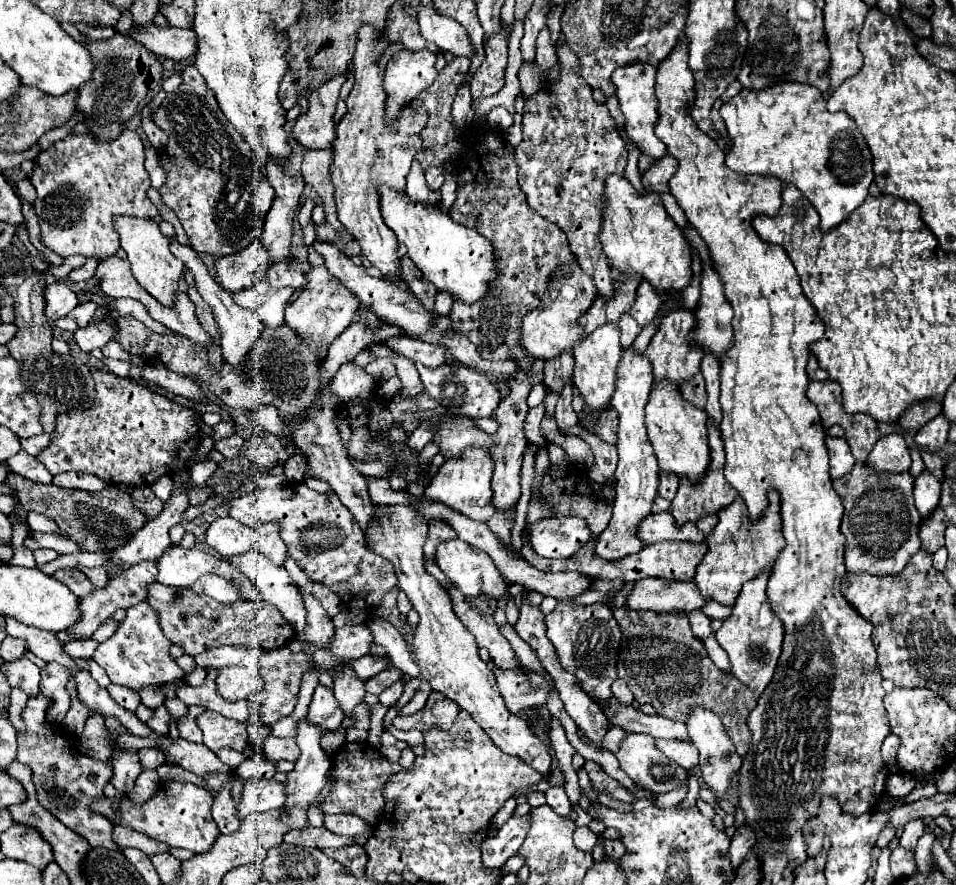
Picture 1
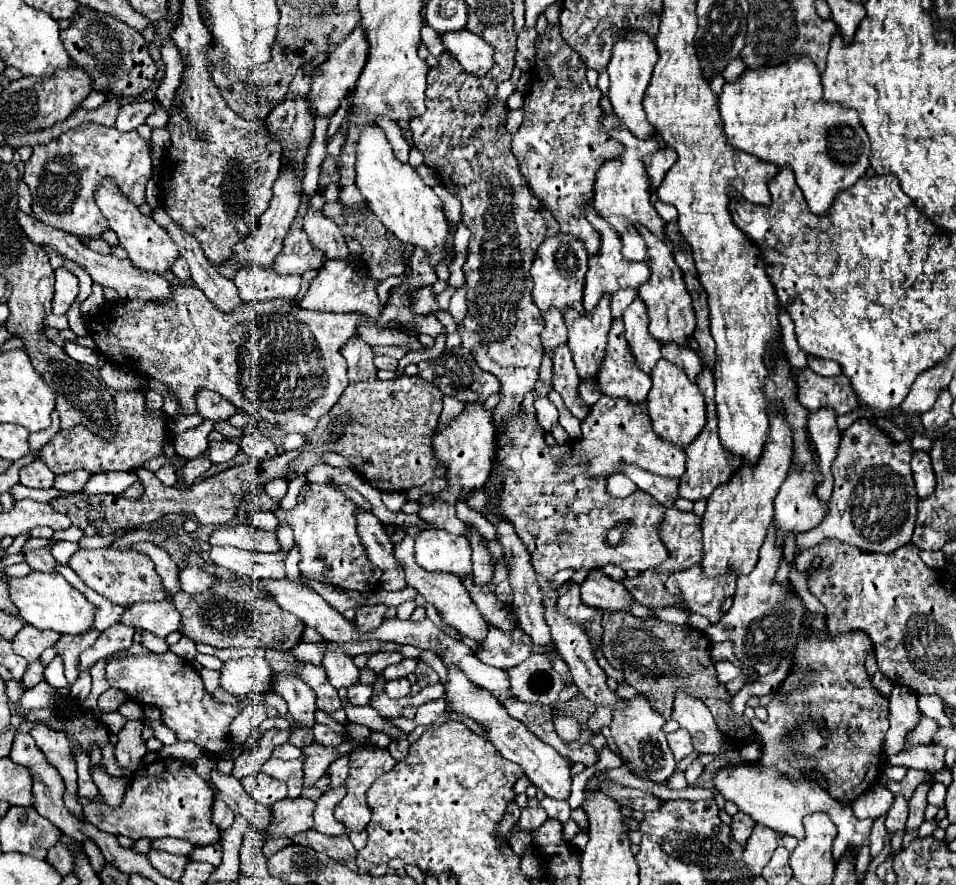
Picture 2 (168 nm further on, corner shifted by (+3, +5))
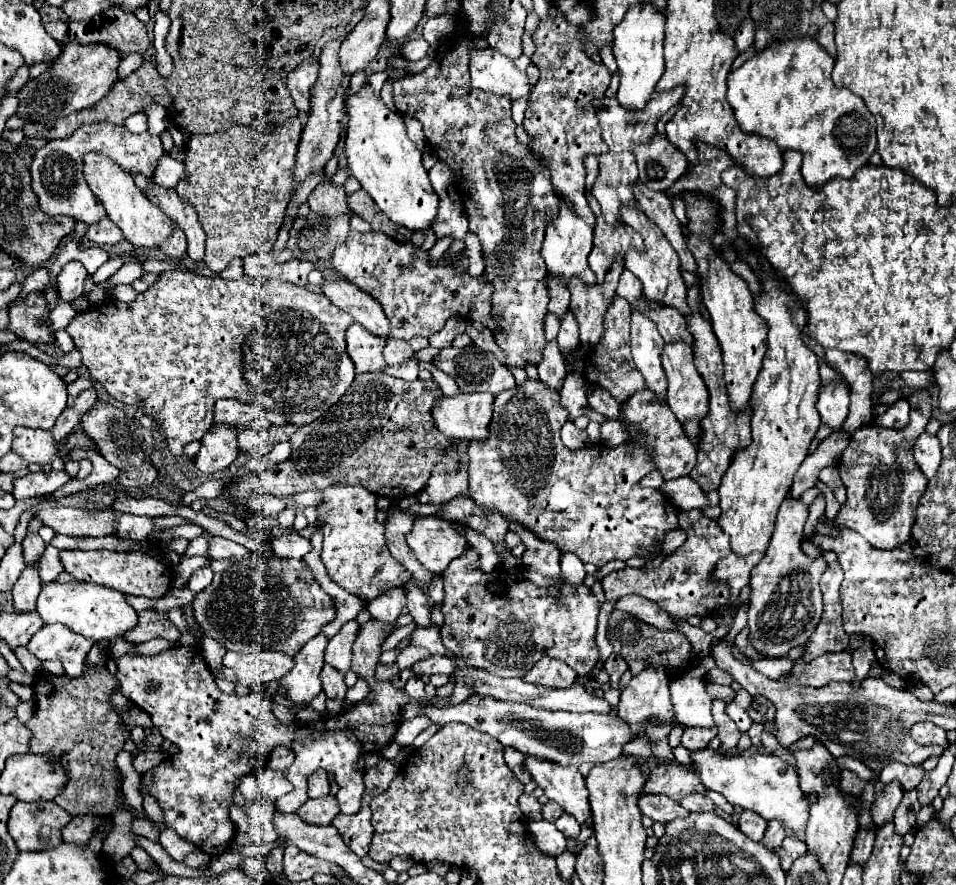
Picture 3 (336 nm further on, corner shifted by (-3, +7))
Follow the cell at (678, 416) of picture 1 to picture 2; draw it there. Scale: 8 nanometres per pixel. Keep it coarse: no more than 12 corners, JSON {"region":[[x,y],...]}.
{"region":[[665,358],[647,408],[663,440],[687,448],[705,426],[695,382]]}

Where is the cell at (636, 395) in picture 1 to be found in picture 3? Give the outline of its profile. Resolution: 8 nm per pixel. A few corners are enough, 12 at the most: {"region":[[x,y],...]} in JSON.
{"region":[[615,296],[585,376],[623,402],[645,388],[629,350],[629,302]]}

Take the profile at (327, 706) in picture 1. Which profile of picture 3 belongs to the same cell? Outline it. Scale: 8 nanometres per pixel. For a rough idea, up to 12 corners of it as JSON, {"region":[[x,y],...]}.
{"region":[[325,664],[323,692],[329,700],[345,700],[347,686],[339,670]]}

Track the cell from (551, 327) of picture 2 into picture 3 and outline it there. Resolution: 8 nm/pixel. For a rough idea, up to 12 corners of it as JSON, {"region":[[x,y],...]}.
{"region":[[547,278],[549,314],[569,312],[569,290]]}

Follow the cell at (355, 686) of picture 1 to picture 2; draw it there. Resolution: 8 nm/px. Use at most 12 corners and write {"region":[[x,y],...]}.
{"region":[[341,646],[325,650],[321,666],[329,682],[349,688],[359,668]]}

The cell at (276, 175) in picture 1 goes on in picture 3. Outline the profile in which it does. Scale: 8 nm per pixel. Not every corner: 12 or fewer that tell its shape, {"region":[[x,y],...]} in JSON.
{"region":[[309,58],[287,78],[299,116],[309,114],[319,64]]}

